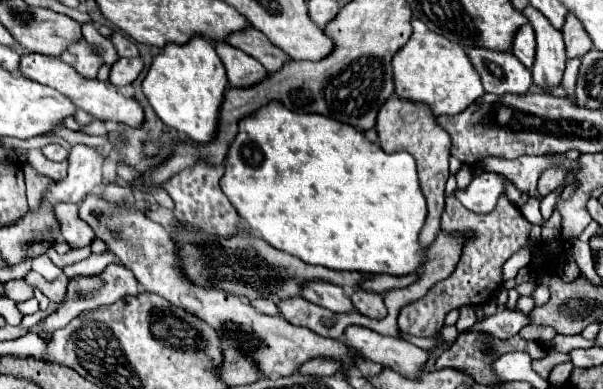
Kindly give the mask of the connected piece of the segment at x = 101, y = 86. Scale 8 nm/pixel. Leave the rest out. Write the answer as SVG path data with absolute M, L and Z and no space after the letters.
M22 54L20 56L20 74L22 76L28 76L30 80L36 80L36 82L40 82L44 86L50 86L50 88L58 90L60 94L64 94L66 98L70 98L74 102L74 106L86 110L90 116L94 116L98 120L122 122L122 124L128 124L128 126L140 126L142 120L144 120L142 106L134 98L126 98L110 82L82 78L72 66L64 64L60 58L42 56L42 54Z

